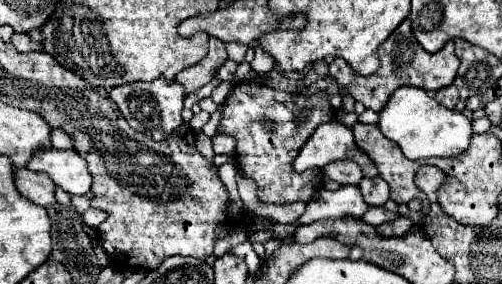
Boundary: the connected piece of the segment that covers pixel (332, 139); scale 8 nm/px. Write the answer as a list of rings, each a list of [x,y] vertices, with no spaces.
[[[337,120],[325,122],[321,124],[313,136],[309,136],[309,140],[303,144],[299,156],[293,162],[293,168],[297,172],[309,170],[309,168],[323,168],[325,164],[333,162],[333,160],[341,160],[341,158],[349,158],[353,162],[357,162],[363,170],[363,176],[367,178],[375,178],[379,176],[375,164],[369,160],[369,156],[365,156],[365,152],[361,152],[355,144],[353,138],[353,130]]]

